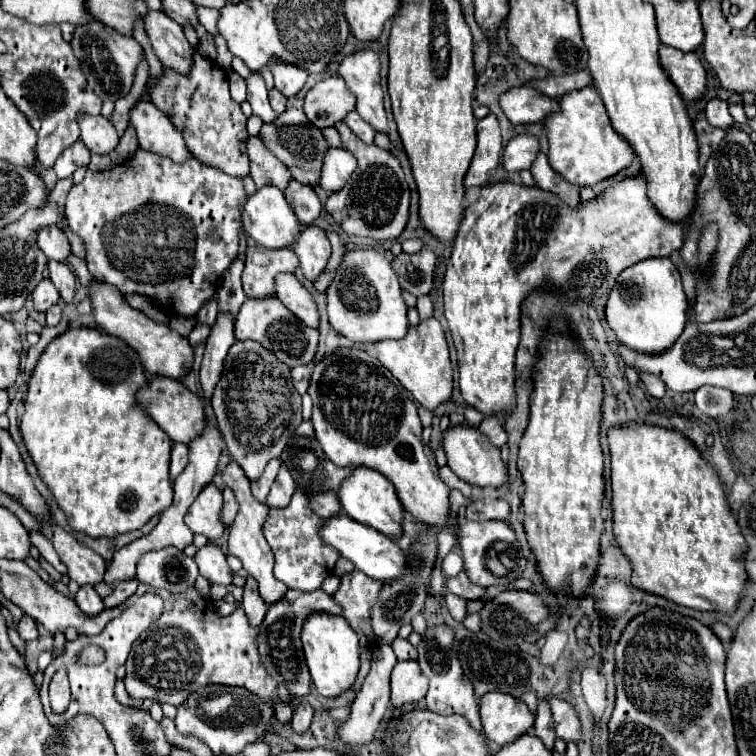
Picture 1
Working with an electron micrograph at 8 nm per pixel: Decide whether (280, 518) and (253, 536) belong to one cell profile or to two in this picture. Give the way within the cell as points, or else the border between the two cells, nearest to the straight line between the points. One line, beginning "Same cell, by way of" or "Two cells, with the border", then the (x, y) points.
Two cells, with the border (270, 509), (270, 516), (264, 525), (264, 535), (274, 554), (275, 578), (284, 582), (284, 585), (287, 585), (290, 589)

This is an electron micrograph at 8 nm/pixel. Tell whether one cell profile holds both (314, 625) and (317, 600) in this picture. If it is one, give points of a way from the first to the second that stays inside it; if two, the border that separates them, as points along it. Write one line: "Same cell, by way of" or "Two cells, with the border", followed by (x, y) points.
Two cells, with the border (312, 682), (301, 642), (302, 627), (305, 623), (306, 617), (309, 617), (312, 613), (325, 613), (344, 617)

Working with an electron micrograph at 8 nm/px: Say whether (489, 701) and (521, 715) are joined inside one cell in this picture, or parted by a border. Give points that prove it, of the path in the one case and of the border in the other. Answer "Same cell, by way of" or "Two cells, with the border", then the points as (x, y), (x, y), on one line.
Same cell, by way of (500, 715), (519, 717)

